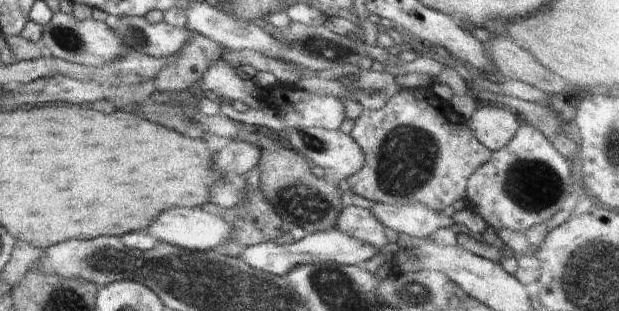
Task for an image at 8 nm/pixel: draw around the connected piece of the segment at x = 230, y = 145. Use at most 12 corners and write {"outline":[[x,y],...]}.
{"outline":[[242,138],[223,141],[214,170],[242,175],[260,160],[260,148]]}

